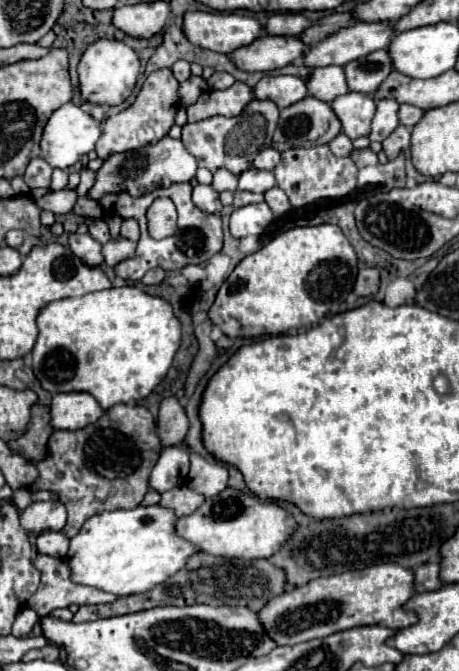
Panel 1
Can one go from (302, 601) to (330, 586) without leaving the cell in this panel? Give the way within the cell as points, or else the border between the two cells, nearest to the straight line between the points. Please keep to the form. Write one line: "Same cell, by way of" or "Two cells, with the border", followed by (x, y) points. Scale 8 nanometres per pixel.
Same cell, by way of (317, 593)

